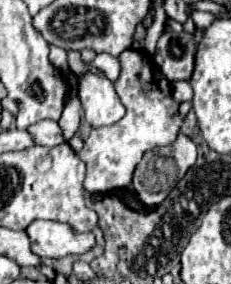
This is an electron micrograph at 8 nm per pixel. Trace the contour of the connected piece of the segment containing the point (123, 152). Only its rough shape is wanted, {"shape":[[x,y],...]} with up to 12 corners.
{"shape":[[124,50],[126,108],[78,152],[92,194],[130,186],[142,154],[182,126],[172,84]]}

